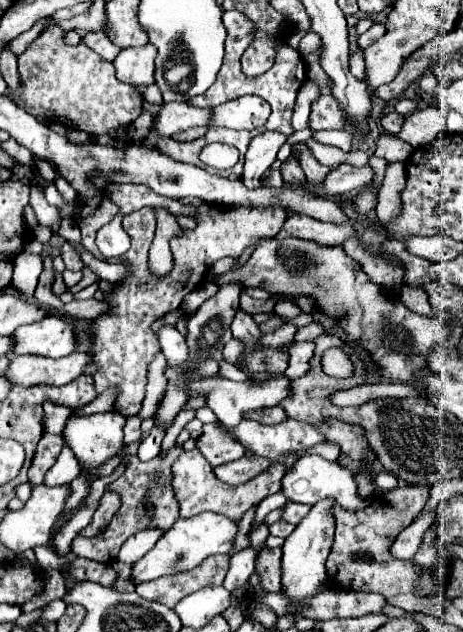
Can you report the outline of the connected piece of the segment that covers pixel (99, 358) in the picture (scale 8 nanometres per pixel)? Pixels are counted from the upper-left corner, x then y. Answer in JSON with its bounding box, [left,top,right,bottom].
[91,207,287,417]

